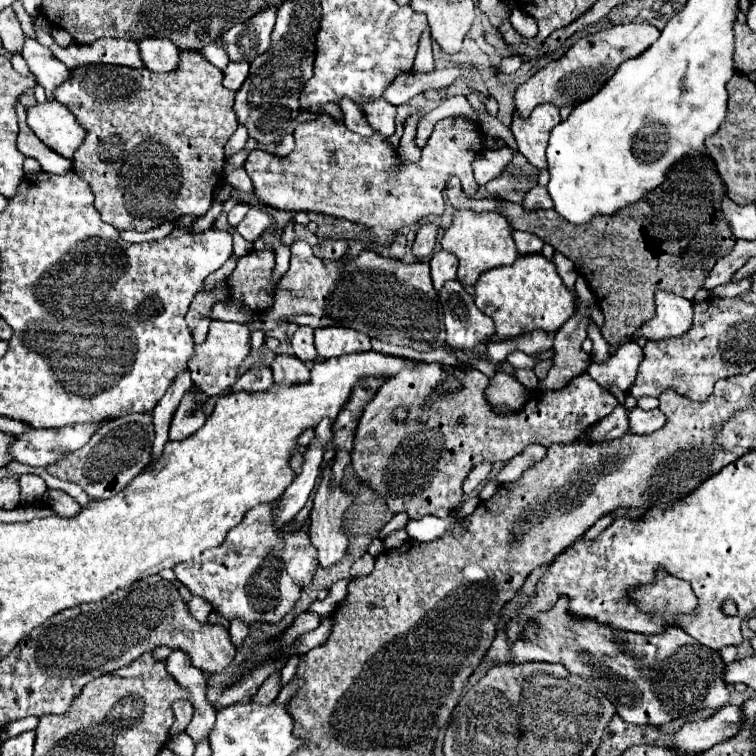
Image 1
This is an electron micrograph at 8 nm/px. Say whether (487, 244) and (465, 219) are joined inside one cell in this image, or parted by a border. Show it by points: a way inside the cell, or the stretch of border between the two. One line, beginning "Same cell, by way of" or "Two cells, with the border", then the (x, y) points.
Same cell, by way of (483, 227)

